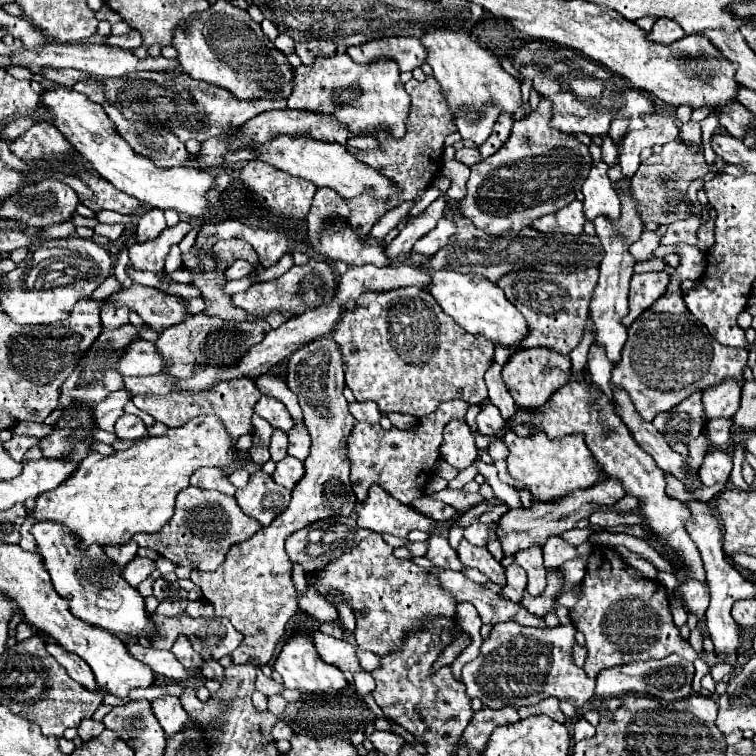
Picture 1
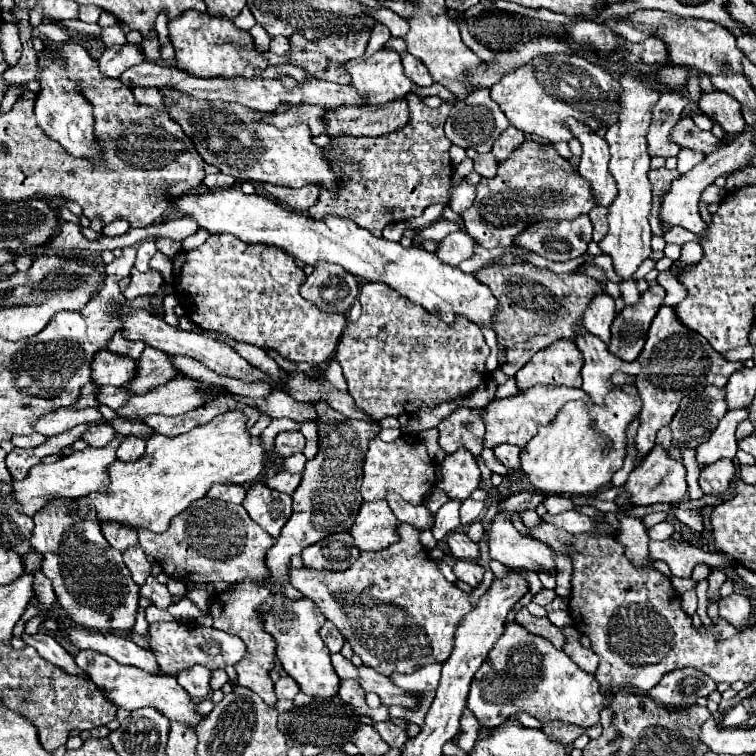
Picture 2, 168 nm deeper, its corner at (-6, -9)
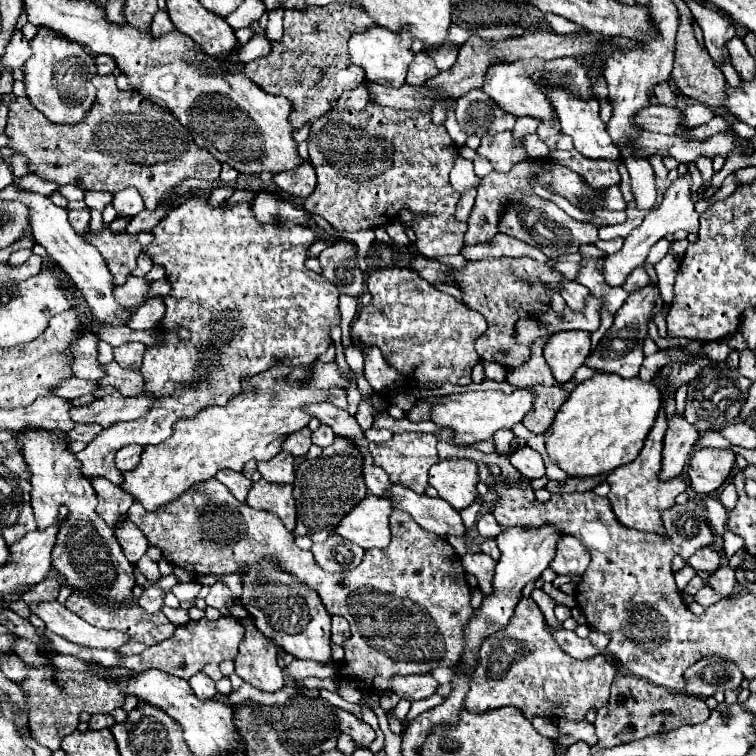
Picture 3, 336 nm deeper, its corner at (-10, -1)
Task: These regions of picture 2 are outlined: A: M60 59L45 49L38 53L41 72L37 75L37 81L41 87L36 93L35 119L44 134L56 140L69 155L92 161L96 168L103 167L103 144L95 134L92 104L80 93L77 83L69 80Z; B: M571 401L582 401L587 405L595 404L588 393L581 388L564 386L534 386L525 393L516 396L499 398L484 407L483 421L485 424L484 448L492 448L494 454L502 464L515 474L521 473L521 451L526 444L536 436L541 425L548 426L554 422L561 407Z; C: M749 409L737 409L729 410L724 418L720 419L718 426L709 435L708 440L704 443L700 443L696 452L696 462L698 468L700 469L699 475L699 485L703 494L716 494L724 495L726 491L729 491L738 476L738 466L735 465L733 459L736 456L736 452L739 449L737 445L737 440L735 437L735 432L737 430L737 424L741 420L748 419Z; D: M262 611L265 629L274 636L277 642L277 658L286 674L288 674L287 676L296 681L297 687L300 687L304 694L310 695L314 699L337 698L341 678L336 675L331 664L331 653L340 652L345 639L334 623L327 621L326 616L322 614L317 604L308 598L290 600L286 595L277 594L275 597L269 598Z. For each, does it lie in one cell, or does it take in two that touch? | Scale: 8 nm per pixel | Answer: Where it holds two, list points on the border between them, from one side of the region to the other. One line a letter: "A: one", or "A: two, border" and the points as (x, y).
A: one
B: two, border (493, 449), (496, 445), (503, 442), (518, 445), (522, 449)
C: two, border (732, 459), (730, 457), (721, 458), (701, 468)
D: two, border (327, 621), (320, 628), (320, 636), (330, 653)

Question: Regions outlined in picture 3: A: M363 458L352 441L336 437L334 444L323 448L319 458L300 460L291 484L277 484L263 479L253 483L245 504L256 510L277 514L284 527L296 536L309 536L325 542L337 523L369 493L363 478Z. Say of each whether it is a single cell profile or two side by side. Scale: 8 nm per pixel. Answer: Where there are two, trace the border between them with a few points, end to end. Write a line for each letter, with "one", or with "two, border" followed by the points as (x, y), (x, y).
A: two, border (293, 485), (291, 495), (296, 512), (293, 531)

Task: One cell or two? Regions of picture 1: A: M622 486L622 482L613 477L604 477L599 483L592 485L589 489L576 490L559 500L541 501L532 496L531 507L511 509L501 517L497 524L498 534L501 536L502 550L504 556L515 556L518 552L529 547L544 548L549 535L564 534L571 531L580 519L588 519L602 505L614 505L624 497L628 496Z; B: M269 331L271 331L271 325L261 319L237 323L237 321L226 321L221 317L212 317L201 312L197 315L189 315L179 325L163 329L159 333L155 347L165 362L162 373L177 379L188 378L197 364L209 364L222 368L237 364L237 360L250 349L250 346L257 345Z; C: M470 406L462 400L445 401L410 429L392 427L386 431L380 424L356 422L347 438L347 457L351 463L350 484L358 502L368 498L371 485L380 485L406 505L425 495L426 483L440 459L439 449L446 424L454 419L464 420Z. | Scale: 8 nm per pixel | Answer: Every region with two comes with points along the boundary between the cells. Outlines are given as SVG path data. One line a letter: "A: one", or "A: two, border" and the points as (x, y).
A: one
B: one
C: one

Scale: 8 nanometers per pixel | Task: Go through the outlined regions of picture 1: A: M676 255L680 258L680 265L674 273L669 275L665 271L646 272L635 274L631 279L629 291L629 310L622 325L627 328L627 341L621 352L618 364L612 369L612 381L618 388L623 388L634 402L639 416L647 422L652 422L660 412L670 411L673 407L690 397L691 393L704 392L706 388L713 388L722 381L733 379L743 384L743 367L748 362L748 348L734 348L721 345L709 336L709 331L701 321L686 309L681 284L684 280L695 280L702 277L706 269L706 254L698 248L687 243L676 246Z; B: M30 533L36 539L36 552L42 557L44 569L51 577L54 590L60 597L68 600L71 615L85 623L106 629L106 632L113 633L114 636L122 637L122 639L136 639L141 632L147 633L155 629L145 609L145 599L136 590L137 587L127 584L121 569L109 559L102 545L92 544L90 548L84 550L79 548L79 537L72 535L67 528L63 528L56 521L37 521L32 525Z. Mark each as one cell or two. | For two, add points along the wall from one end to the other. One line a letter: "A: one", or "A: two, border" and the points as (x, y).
A: two, border (670, 275), (665, 291), (628, 328)
B: one

